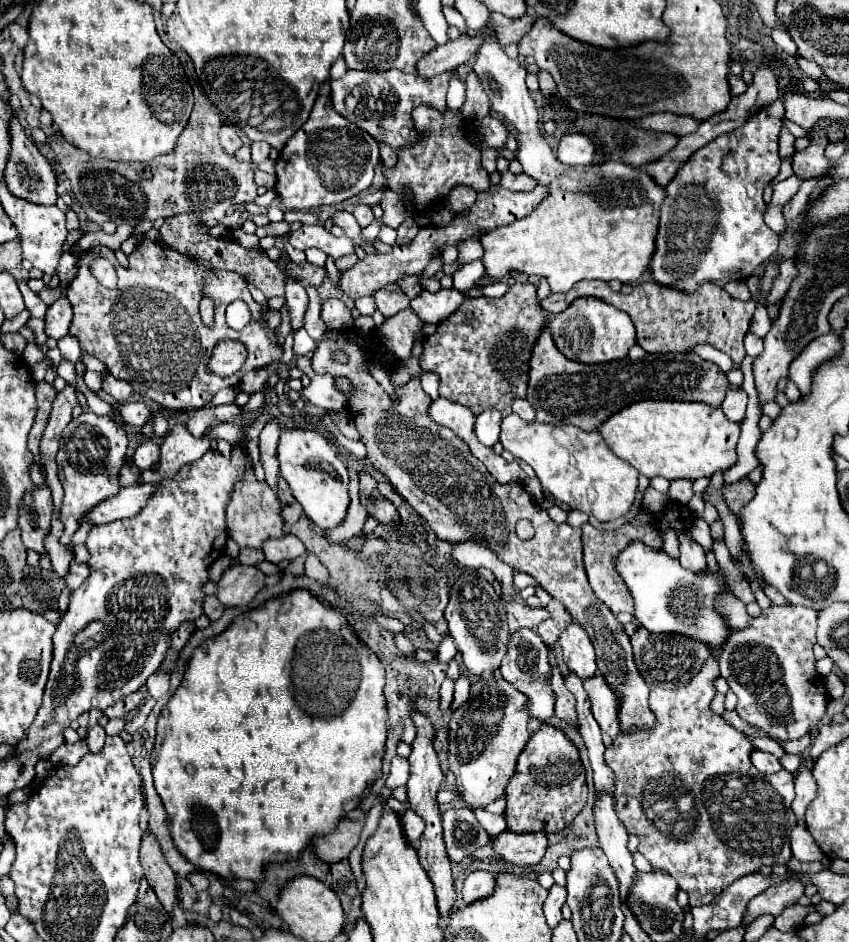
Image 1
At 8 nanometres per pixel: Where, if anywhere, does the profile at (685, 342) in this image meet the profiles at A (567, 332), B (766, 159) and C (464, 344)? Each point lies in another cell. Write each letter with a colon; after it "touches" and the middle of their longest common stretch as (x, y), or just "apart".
A: touches (609, 304)
B: touches (681, 289)
C: touches (544, 308)

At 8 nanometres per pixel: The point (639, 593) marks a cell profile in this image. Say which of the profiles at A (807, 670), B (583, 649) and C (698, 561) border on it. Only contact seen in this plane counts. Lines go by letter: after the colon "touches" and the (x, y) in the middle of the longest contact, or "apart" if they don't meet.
A: touches (724, 643)
B: apart
C: touches (689, 568)

